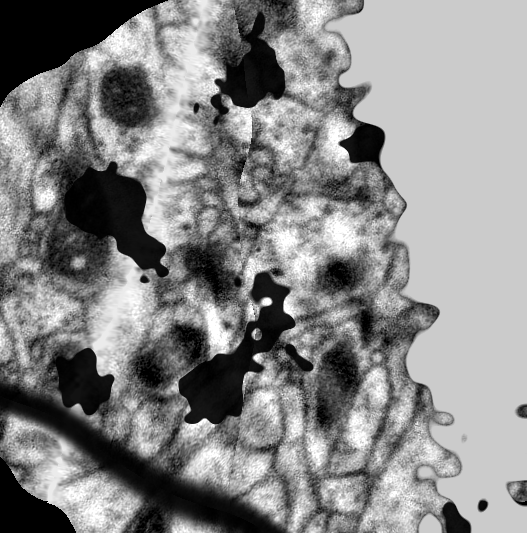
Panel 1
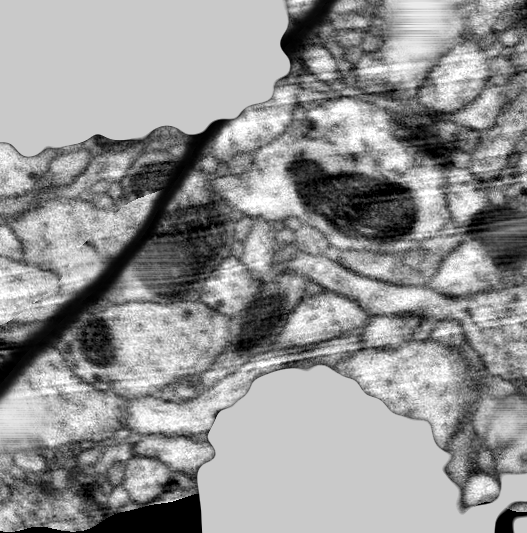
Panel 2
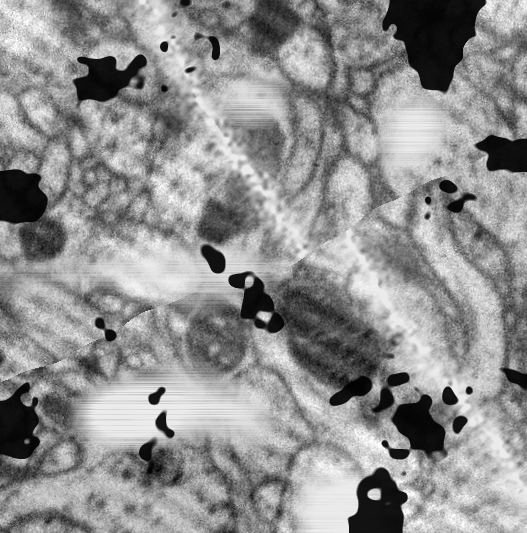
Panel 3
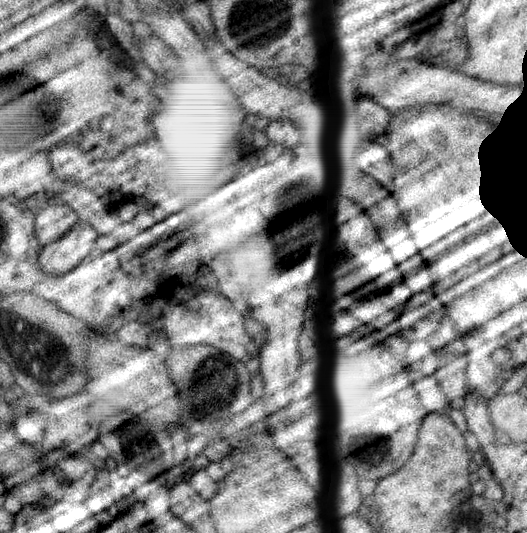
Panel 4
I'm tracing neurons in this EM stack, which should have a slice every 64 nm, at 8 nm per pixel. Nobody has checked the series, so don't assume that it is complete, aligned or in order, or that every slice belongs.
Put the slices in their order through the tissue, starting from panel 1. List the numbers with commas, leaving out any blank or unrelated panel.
1, 4, 2, 3

